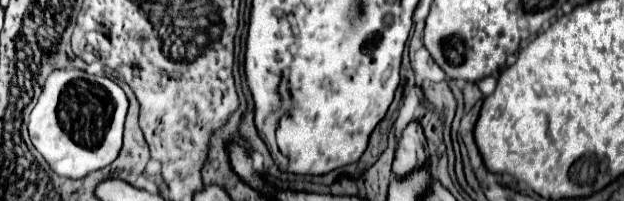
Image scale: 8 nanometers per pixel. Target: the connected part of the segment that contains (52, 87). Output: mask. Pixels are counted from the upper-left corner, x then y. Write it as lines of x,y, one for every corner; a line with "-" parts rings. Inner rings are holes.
58,69
44,83
42,95
30,113
28,133
52,171
68,179
80,179
104,169
118,157
126,111
126,93
112,79
80,69

